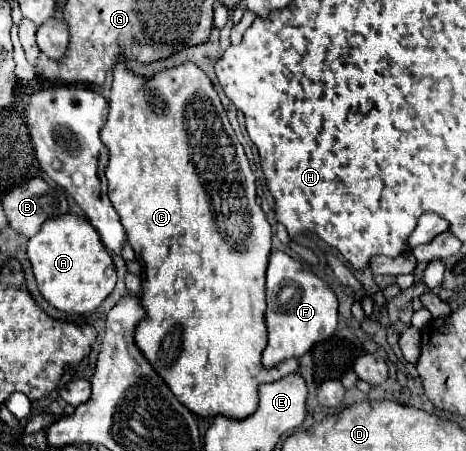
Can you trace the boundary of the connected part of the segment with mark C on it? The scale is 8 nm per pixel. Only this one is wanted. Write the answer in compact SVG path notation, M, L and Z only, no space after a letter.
M120 60L114 66L112 72L112 88L110 88L110 98L108 98L108 120L102 126L100 132L102 142L110 150L110 162L106 168L106 178L108 178L108 196L110 202L114 204L122 226L126 228L126 238L132 244L134 252L138 254L138 260L144 264L144 286L142 286L142 306L146 308L146 318L142 324L138 324L138 330L134 334L138 348L150 364L156 368L156 372L162 376L162 380L170 386L174 396L194 414L202 418L210 418L216 414L224 414L228 418L244 418L250 416L256 406L258 406L258 386L262 382L274 382L280 380L286 374L298 372L298 360L286 360L274 370L264 370L262 368L262 350L266 346L266 326L264 326L264 292L266 292L266 266L268 266L268 256L270 256L270 236L272 228L262 212L262 208L256 204L256 180L250 170L248 158L244 154L242 144L238 142L228 118L226 110L220 102L220 96L216 94L212 80L198 68L196 64L180 64L172 70L164 70L156 74L154 78L144 78L140 74L134 74L128 70L126 62Z

